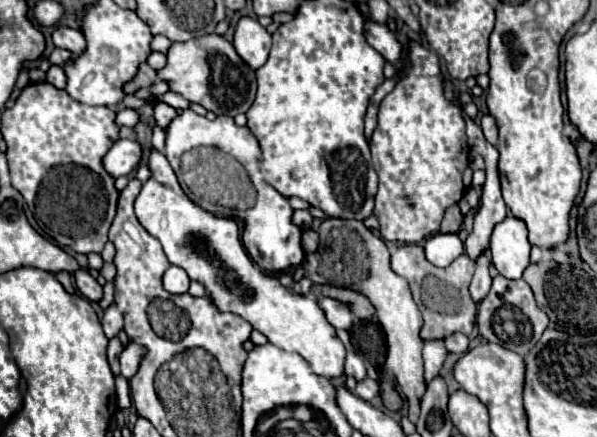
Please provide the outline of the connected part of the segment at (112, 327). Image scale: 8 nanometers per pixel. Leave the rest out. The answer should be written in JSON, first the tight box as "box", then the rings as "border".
{"box":[101,305,123,339],"border":[[[109,305],[109,307],[103,311],[101,325],[103,325],[103,331],[105,331],[105,335],[107,335],[109,339],[115,337],[115,335],[123,329],[123,313],[121,313],[115,305]]]}

